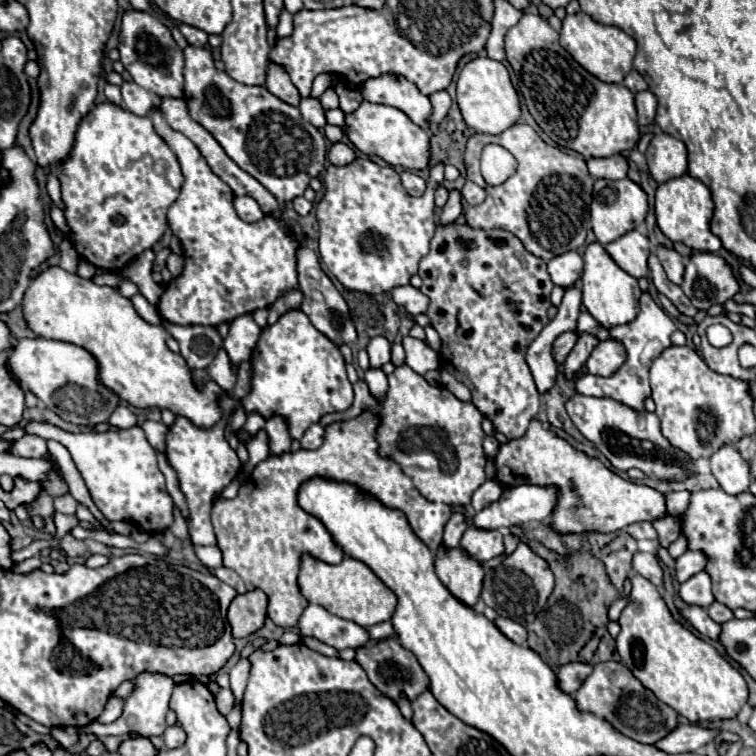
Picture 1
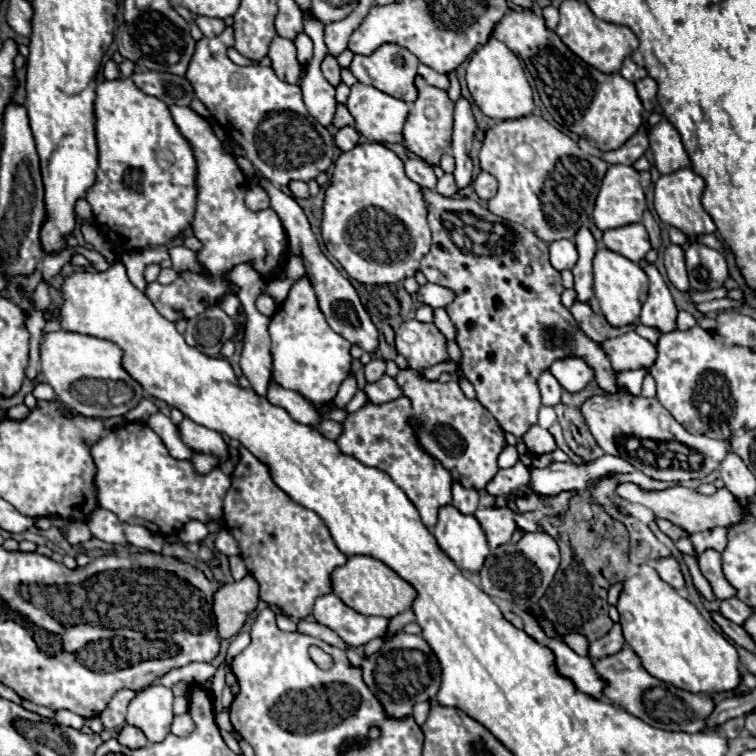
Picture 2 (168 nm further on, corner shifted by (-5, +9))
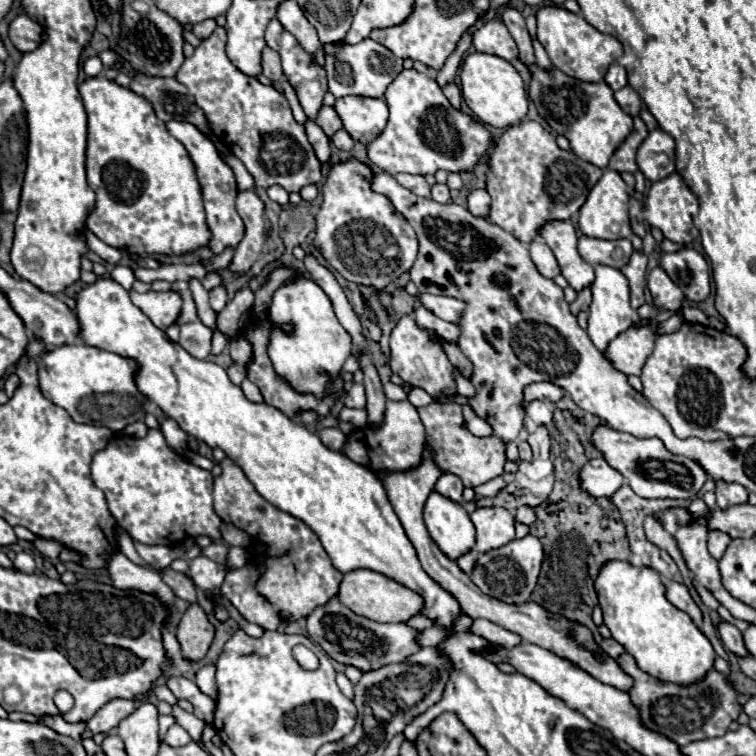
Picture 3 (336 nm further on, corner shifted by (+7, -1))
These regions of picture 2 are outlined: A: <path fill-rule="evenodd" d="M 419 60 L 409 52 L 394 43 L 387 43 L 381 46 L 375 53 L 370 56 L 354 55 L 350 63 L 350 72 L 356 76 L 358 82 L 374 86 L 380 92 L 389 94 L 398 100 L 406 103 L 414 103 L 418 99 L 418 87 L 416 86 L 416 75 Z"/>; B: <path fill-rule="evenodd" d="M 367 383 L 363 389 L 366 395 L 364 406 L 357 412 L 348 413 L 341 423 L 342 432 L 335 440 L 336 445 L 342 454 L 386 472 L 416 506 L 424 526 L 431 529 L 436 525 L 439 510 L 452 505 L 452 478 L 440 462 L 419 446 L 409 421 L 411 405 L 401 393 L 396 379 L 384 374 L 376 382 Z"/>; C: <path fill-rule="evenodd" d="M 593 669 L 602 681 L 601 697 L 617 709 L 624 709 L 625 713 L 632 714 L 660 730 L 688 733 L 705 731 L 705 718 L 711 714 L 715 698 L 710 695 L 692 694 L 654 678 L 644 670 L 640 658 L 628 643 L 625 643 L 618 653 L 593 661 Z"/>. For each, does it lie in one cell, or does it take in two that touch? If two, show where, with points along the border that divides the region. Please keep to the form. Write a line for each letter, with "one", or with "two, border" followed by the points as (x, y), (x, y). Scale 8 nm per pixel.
A: one
B: two, border (402, 396), (385, 402), (366, 400)
C: one

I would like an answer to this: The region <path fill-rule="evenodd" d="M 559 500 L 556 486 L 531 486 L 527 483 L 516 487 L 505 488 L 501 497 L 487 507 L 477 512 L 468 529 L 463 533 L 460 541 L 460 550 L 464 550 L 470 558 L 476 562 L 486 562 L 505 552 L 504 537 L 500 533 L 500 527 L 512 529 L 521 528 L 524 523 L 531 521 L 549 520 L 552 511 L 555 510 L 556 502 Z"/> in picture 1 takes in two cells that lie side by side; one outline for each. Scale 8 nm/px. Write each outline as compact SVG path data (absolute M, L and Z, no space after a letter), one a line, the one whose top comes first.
M527 483L516 487L505 488L501 497L487 507L477 512L472 525L484 530L500 529L500 527L510 527L512 529L521 528L524 523L531 521L549 520L552 511L555 510L556 502L559 500L556 486L531 486Z
M469 524L461 538L460 550L476 562L486 562L505 552L504 537L498 529L484 530Z

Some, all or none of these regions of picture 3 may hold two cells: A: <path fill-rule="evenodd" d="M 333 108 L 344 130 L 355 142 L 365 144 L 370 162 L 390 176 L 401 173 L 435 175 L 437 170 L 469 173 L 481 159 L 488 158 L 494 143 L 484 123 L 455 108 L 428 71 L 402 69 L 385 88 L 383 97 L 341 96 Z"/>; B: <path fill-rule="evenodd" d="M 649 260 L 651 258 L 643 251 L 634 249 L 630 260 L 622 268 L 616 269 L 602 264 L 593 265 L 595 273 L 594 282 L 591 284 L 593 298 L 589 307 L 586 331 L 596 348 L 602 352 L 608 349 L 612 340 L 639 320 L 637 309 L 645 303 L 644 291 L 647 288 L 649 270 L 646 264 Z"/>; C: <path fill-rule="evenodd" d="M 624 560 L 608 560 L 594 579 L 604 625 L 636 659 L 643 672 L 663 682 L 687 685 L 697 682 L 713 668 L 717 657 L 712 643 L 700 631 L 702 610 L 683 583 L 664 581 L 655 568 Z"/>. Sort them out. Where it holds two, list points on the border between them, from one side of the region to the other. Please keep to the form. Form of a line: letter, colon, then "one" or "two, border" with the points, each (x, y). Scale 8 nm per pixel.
A: two, border (383, 96), (388, 108), (387, 119), (380, 133), (365, 144)
B: two, border (619, 268), (619, 272), (627, 280), (630, 304), (636, 309)
C: two, border (665, 581), (665, 595), (667, 598), (699, 626)

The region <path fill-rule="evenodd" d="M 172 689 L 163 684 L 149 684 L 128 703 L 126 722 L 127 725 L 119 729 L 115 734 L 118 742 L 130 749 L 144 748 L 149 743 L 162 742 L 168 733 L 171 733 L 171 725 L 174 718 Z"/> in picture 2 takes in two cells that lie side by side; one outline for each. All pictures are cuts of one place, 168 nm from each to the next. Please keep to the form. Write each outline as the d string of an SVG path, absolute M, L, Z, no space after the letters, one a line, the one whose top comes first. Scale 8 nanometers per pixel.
M149 684L128 703L126 722L129 726L140 728L149 743L162 742L174 718L172 689L163 684Z
M124 725L119 729L119 733L115 734L118 742L130 749L144 748L149 744L148 738L140 728L134 726Z

